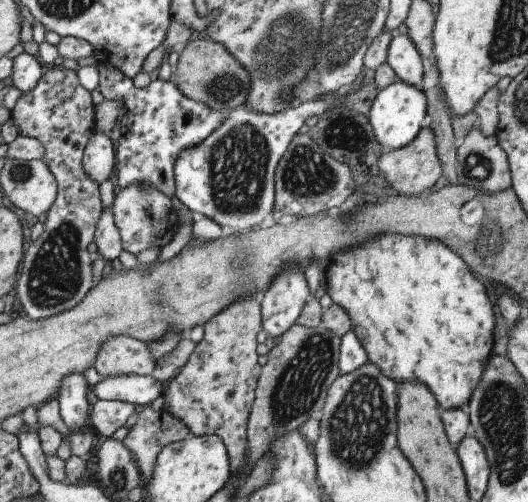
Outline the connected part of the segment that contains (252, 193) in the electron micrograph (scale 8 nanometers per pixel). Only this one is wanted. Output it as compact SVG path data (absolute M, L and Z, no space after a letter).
M360 79L358 83L358 89L353 85L332 97L304 101L272 115L256 113L244 107L244 104L226 112L224 121L206 139L190 149L184 149L174 159L172 181L176 199L196 217L212 219L221 227L224 236L256 228L264 221L264 217L274 212L276 163L306 118L312 115L320 117L334 105L346 105L352 109L352 113L356 111L368 117L372 101L380 90L377 90L374 81L368 83Z

